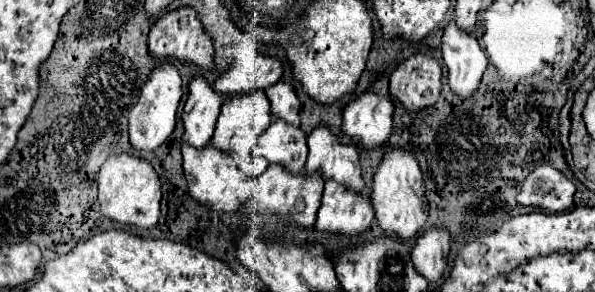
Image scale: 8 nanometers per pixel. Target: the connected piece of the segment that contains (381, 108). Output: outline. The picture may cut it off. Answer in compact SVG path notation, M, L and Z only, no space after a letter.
M365 92L353 98L343 112L343 136L363 144L365 148L375 148L377 144L385 148L391 134L393 122L393 102L387 96L375 92Z

